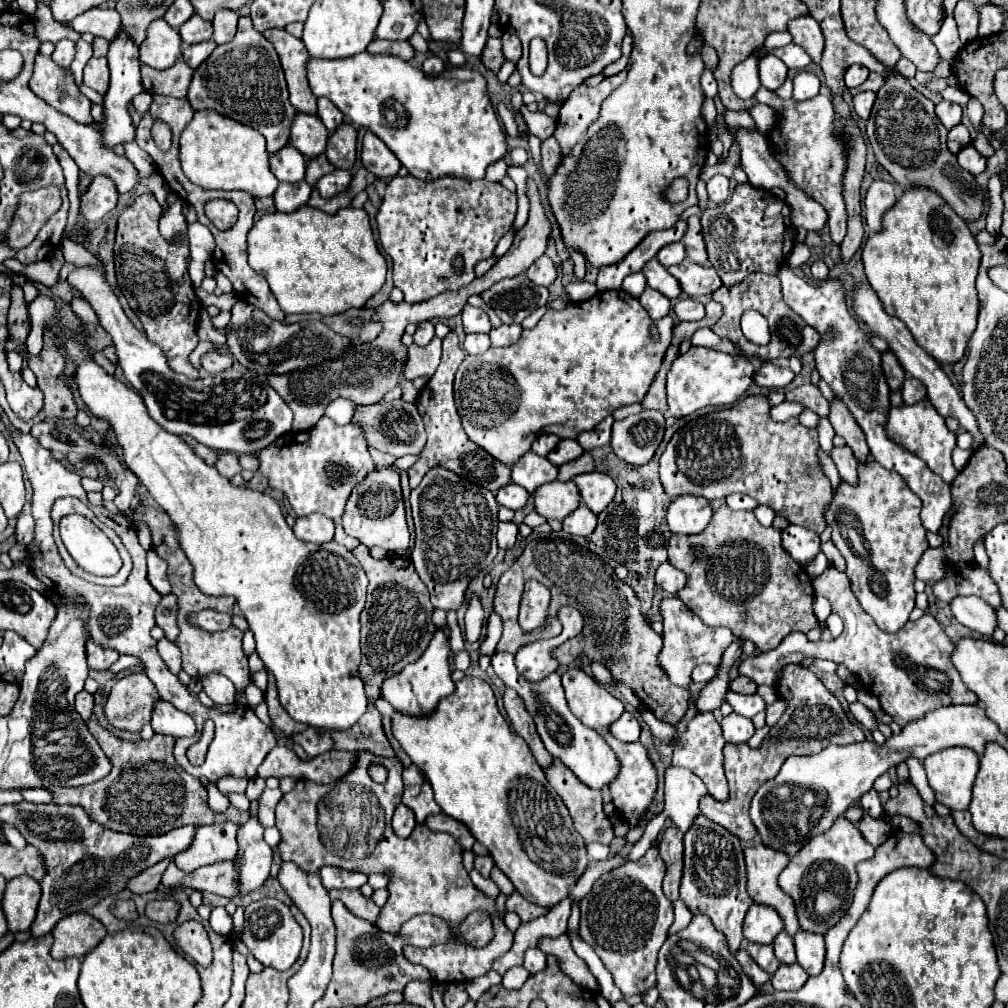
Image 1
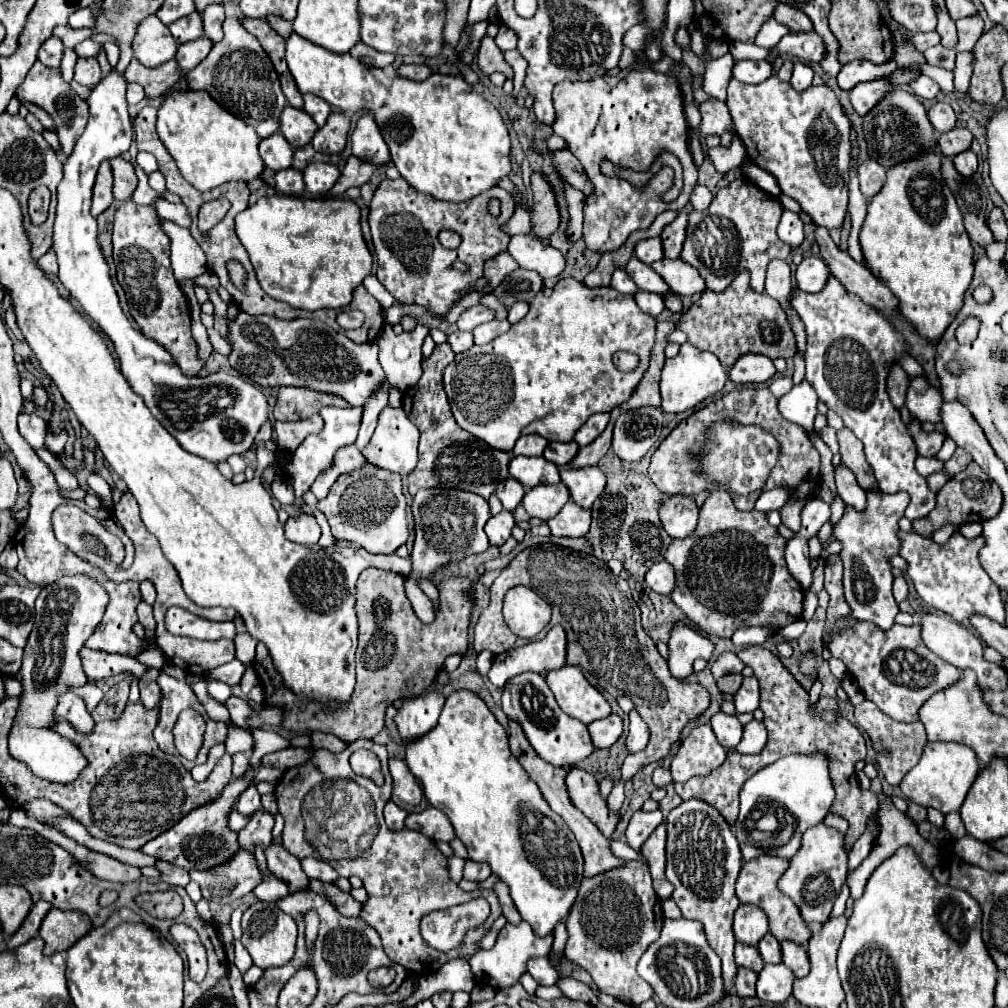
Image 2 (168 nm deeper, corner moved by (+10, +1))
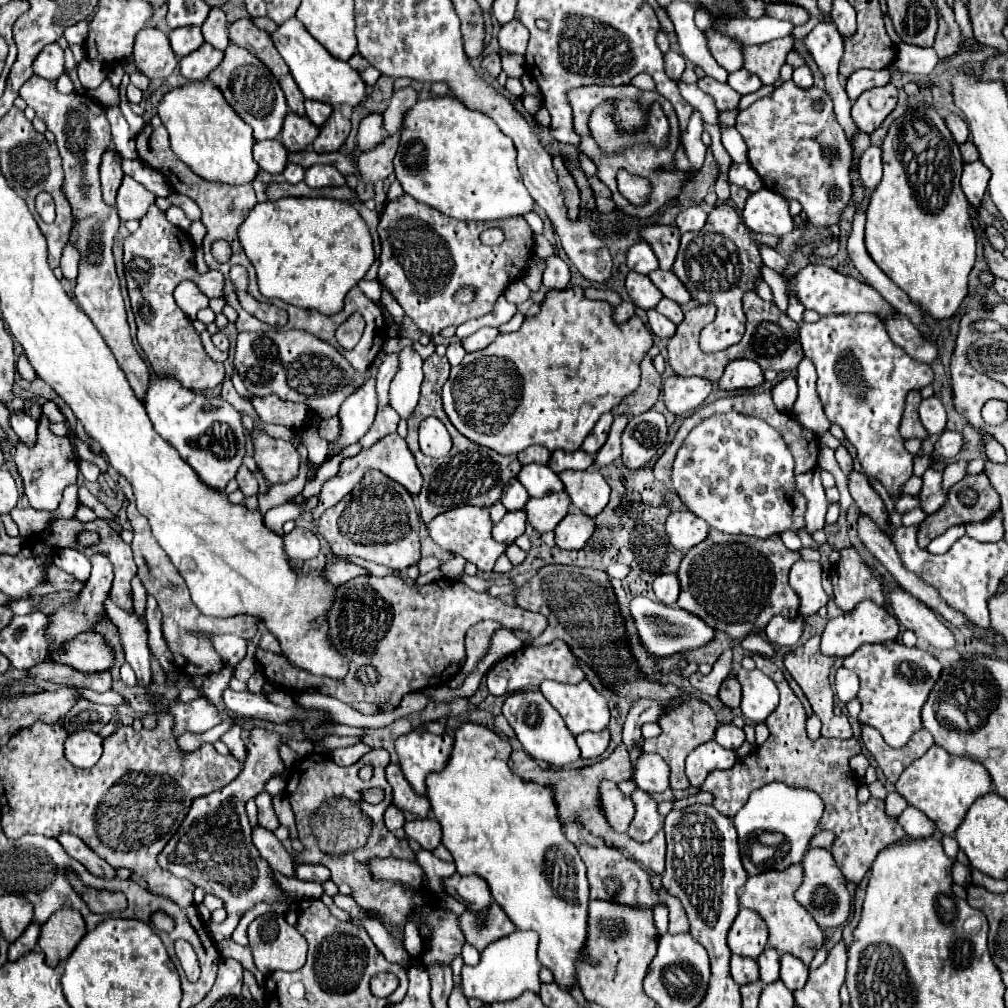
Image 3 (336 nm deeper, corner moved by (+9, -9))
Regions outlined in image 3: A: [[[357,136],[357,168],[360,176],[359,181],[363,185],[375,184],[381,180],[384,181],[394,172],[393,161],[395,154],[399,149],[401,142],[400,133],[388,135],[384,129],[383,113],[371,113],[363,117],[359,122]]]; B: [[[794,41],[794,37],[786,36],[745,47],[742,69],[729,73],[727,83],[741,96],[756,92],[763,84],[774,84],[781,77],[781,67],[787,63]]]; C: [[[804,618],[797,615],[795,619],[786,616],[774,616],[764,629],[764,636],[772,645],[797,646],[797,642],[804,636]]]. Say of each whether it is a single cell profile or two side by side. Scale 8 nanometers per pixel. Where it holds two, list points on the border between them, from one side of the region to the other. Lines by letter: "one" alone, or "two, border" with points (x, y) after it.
A: two, border (389, 135), (374, 147), (358, 152)
B: two, border (743, 67), (753, 73), (762, 84)
C: one

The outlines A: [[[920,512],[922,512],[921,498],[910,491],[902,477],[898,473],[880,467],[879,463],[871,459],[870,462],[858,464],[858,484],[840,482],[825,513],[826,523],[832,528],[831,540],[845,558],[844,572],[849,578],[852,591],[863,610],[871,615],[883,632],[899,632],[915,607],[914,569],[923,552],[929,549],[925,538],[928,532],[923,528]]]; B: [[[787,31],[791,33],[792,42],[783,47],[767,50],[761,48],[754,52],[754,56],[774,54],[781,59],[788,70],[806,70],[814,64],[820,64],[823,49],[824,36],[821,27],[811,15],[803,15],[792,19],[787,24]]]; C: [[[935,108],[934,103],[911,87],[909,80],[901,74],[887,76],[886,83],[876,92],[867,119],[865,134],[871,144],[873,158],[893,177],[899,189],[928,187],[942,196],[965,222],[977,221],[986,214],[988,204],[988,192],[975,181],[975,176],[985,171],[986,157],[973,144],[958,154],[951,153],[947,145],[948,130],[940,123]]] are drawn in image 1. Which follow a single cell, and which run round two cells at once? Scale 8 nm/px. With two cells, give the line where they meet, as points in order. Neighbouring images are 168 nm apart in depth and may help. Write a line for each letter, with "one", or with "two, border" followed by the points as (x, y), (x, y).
A: one
B: two, border (792, 42), (798, 44), (808, 54), (812, 64)
C: two, border (956, 154), (958, 164), (974, 176)

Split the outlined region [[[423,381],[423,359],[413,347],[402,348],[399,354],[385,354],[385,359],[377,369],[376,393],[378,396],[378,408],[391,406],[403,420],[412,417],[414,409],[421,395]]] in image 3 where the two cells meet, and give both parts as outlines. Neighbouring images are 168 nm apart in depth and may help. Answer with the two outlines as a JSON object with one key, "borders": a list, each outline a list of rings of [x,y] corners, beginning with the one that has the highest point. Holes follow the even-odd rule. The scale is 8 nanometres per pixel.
{"borders":[[[[413,347],[402,348],[399,367],[389,386],[389,406],[403,420],[412,417],[421,395],[423,359]]],[[[385,354],[385,359],[377,369],[376,393],[378,396],[378,408],[382,409],[389,405],[389,386],[396,375],[399,367],[399,354]]]]}

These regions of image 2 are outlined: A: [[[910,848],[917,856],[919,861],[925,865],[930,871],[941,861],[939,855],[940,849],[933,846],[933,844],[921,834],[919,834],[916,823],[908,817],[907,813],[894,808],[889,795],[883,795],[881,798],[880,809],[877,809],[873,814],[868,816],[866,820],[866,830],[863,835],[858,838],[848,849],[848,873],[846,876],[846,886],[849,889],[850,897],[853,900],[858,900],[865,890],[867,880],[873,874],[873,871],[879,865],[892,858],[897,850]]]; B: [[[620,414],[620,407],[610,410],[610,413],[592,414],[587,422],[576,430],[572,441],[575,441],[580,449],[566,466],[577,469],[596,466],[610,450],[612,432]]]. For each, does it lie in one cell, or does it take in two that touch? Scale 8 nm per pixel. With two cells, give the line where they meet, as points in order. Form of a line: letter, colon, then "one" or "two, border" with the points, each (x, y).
A: two, border (879, 809), (877, 812), (879, 826), (870, 851), (860, 864), (848, 871)
B: two, border (610, 413), (608, 422), (600, 434), (580, 449)

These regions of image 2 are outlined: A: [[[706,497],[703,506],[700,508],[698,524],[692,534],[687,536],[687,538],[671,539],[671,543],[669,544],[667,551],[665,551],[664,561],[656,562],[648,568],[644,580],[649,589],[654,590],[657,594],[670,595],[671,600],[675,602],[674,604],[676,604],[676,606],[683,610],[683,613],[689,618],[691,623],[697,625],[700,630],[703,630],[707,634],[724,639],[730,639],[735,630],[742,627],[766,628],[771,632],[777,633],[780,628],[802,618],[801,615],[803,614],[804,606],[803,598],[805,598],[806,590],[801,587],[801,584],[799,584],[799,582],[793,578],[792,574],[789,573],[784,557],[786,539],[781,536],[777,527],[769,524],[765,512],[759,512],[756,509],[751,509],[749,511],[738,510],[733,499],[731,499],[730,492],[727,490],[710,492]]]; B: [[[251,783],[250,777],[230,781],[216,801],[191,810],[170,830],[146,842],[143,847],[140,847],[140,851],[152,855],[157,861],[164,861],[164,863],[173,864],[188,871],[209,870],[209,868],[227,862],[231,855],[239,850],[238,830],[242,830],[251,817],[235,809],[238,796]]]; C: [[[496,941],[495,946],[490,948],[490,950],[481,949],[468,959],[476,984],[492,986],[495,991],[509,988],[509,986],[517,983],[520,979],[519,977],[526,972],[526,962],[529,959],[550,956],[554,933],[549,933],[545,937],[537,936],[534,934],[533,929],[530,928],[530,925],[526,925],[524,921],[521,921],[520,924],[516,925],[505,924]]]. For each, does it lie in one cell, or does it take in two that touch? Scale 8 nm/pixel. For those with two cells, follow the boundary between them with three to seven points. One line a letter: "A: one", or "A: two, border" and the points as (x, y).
A: two, border (664, 561), (673, 568), (675, 574), (675, 584), (670, 595)
B: two, border (234, 807), (225, 817), (225, 822), (236, 833)
C: one

